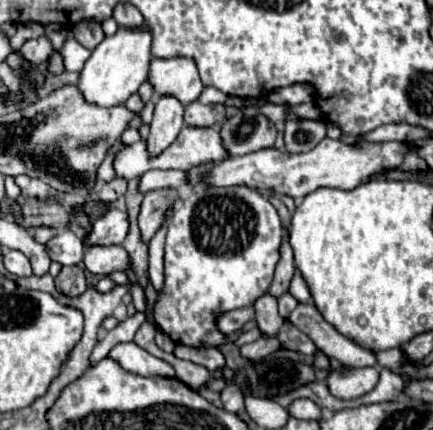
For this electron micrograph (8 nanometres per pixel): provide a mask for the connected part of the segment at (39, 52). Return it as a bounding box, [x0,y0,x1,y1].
[21,36,53,66]

